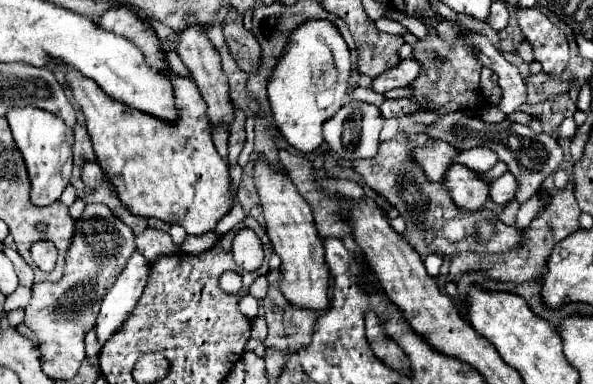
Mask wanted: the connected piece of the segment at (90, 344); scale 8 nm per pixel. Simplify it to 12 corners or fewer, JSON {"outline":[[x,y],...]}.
{"outline":[[95,330],[85,337],[86,359],[99,367],[102,346]]}

